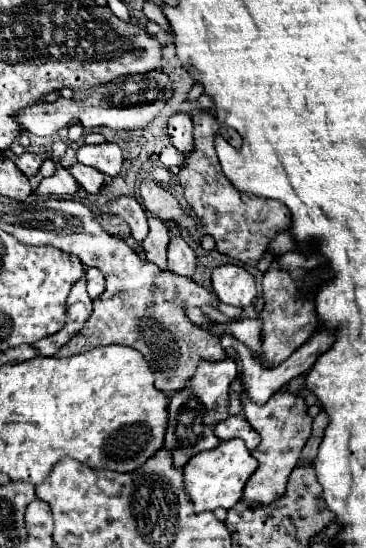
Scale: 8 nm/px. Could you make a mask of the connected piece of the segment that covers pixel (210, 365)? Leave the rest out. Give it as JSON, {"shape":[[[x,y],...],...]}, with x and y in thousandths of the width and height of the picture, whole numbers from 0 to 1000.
{"shape":[[[615,653],[604,661],[544,661],[544,675],[533,690],[516,697],[511,708],[473,719],[462,730],[462,777],[451,792],[451,814],[478,828],[473,839],[484,850],[500,850],[527,828],[577,821],[598,810],[598,799],[587,796],[582,781],[626,759],[626,704],[648,686],[642,657]]]}

